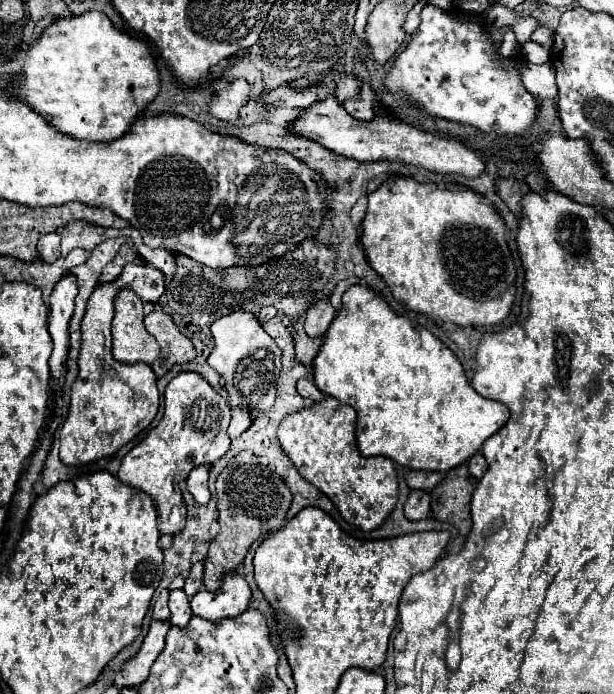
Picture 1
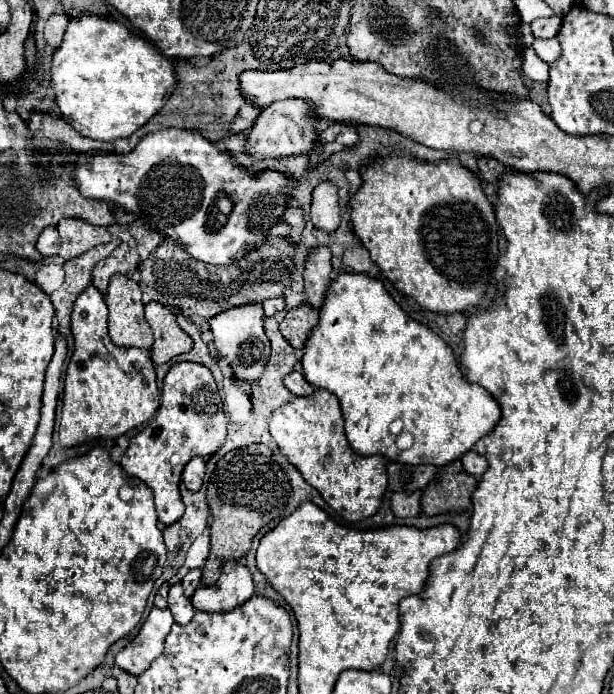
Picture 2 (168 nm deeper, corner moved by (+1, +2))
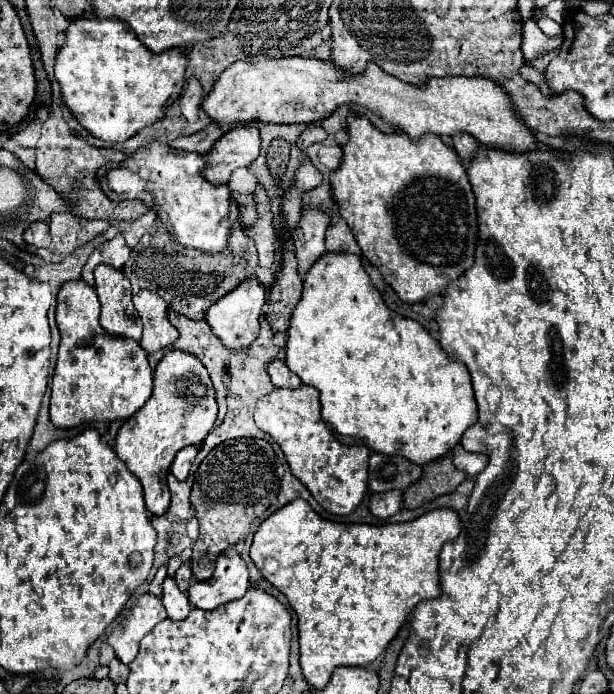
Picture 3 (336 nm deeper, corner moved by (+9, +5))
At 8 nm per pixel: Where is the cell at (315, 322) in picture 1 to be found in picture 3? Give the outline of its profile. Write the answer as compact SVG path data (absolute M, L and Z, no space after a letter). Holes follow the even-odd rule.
M302 209L302 221L292 235L300 277L304 277L308 267L312 267L326 253L324 233L328 225L330 225L330 217L326 213L318 209Z

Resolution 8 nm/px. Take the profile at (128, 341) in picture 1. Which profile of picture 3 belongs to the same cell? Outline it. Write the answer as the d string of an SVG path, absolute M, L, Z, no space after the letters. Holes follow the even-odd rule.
M98 265L94 271L96 293L102 303L100 325L106 333L116 337L142 337L142 321L132 305L130 281L122 271L110 265Z

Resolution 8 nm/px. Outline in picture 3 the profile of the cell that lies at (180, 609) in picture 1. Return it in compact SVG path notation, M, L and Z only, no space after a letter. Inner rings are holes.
M166 577L164 585L162 585L162 603L168 611L168 619L184 619L184 617L188 617L188 613L192 609L186 593L182 593L178 589L178 585L172 577Z

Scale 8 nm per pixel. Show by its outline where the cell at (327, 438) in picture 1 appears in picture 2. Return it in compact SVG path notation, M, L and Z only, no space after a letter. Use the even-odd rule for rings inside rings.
M316 390L310 396L294 396L272 414L270 436L282 454L300 470L302 478L314 486L346 522L358 522L376 514L388 486L386 460L380 454L362 456L350 448L340 404L332 392Z

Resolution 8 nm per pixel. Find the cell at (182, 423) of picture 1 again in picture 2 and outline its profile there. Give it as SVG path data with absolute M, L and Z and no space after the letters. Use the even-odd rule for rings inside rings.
M178 362L164 376L162 398L156 416L130 440L120 466L152 488L158 520L164 526L170 526L184 514L184 504L178 494L182 468L194 456L212 456L224 444L224 440L226 416L212 372L196 362Z

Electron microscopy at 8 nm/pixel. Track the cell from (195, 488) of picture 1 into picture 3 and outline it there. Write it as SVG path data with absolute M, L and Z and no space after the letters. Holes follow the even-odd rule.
M184 447L184 449L174 457L172 473L174 473L176 477L180 477L180 481L184 481L184 479L188 477L188 471L190 471L190 465L194 463L194 459L196 459L196 453L198 453L196 447Z

